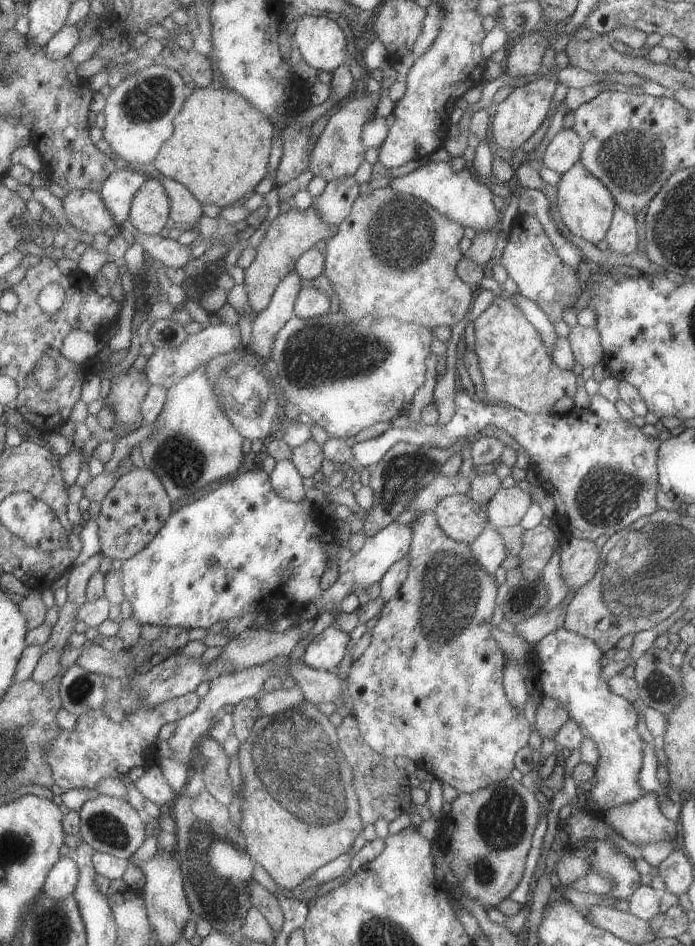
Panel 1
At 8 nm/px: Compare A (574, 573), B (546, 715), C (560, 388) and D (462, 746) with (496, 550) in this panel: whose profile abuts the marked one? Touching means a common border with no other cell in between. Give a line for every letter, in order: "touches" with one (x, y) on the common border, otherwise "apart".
A: apart
B: apart
C: apart
D: touches (477, 563)

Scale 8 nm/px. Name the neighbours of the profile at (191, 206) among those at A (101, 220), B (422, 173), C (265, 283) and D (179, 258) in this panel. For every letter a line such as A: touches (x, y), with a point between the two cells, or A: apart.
A: apart
B: apart
C: apart
D: apart

